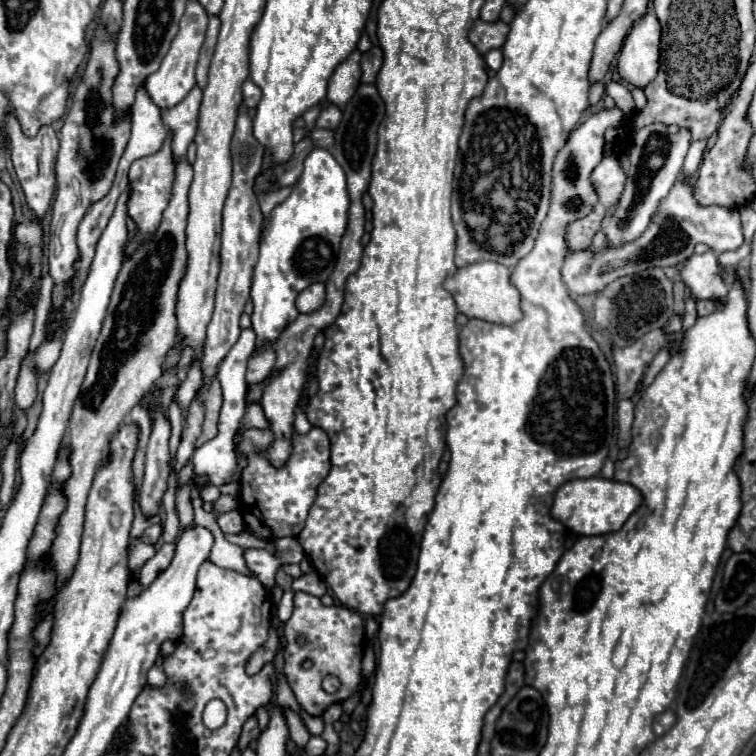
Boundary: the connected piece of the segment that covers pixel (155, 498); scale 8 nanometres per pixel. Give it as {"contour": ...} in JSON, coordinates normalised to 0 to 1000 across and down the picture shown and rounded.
{"contour":[[[200,540],[202,566],[200,579],[194,587],[194,606],[192,606],[192,632],[187,643],[187,672],[192,680],[208,680],[213,656],[221,646],[221,630],[224,630],[224,574],[226,561],[218,553],[216,545]]]}

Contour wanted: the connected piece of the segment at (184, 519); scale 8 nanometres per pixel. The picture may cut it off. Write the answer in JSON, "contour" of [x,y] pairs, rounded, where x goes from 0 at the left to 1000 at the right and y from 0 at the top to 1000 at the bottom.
{"contour":[[[242,643],[234,648],[234,675],[237,675],[237,698],[245,701],[250,693],[255,693],[255,669],[250,661],[250,643]]]}

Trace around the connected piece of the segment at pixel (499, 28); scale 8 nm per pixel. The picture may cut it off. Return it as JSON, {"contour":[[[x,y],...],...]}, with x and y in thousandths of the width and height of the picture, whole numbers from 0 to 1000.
{"contour":[[[631,26],[620,42],[620,53],[623,58],[636,69],[647,69],[649,63],[663,63],[668,50],[671,50],[673,34],[668,29],[655,29],[655,32],[644,32],[639,26]]]}

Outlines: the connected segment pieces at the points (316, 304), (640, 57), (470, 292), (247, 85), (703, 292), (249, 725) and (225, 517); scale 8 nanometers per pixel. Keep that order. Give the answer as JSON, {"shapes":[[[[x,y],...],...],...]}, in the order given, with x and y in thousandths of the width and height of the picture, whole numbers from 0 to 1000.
{"shapes":[[[[417,373],[414,378],[406,378],[396,392],[393,392],[393,410],[396,413],[414,413],[425,407],[430,399],[430,376]]],[[[856,16],[832,40],[816,74],[816,95],[824,108],[853,116],[872,93],[874,34],[864,16]]],[[[628,347],[620,352],[607,354],[597,368],[589,370],[589,381],[599,389],[604,410],[615,415],[618,421],[636,421],[642,426],[652,429],[668,429],[676,431],[679,426],[689,423],[689,405],[687,405],[687,389],[679,373],[673,373],[676,357],[660,347]]],[[[327,104],[320,112],[320,128],[328,143],[337,143],[345,131],[345,119],[331,104]]],[[[933,333],[933,336],[917,336],[906,354],[901,357],[903,373],[914,381],[914,392],[919,397],[930,394],[962,394],[962,376],[954,368],[954,357],[946,341],[946,333]]],[[[332,947],[332,950],[321,958],[321,966],[319,966],[319,974],[316,974],[316,981],[313,981],[313,984],[319,987],[319,995],[329,987],[332,979],[337,979],[337,976],[343,974],[343,968],[345,968],[345,966],[343,966],[343,960],[340,960],[340,950]]],[[[306,675],[306,677],[298,677],[287,685],[287,693],[290,698],[295,701],[295,706],[313,706],[319,704],[324,696],[321,696],[321,685],[313,675]]]]}

